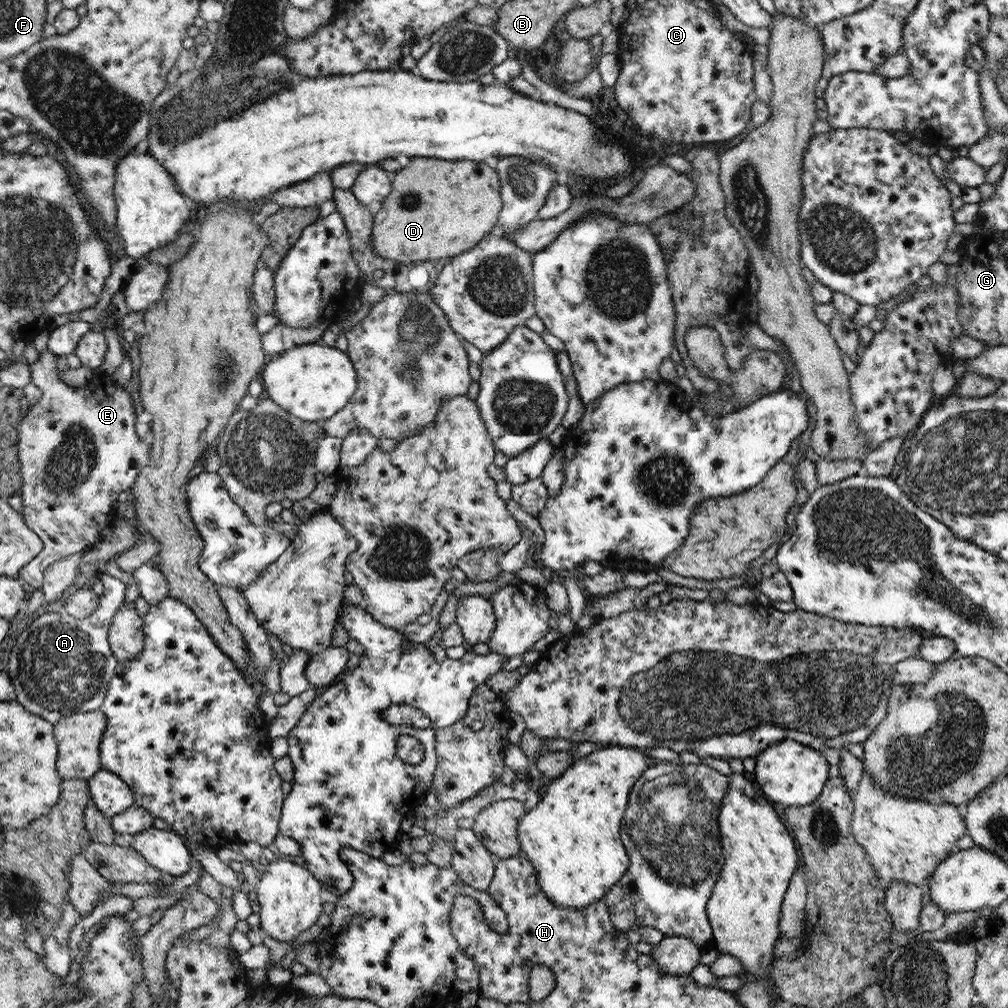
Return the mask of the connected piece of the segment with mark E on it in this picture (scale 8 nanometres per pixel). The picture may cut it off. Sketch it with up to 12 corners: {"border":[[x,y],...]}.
{"border":[[50,350],[17,427],[23,513],[45,549],[88,552],[150,464],[132,394],[66,384]]}

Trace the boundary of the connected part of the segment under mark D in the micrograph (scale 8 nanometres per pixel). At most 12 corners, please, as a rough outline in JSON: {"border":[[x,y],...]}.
{"border":[[412,157],[391,174],[371,247],[440,265],[494,232],[486,163]]}

